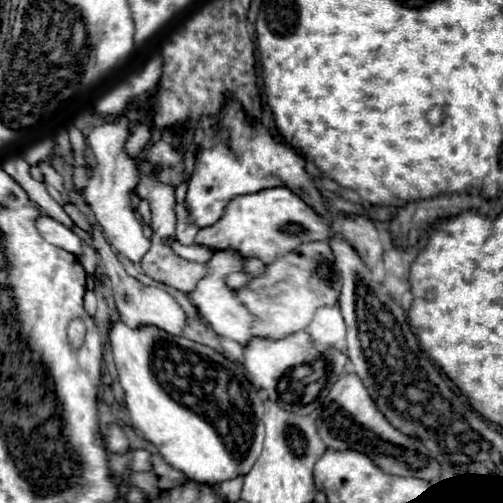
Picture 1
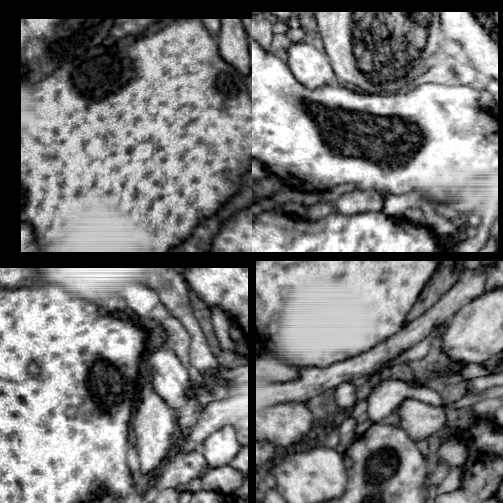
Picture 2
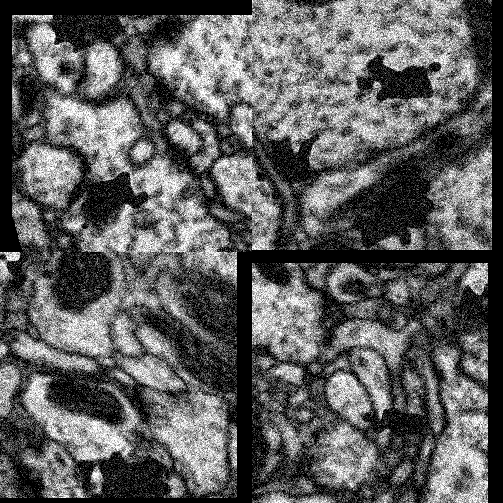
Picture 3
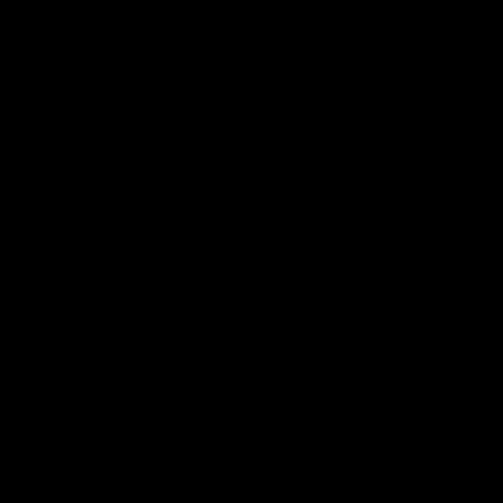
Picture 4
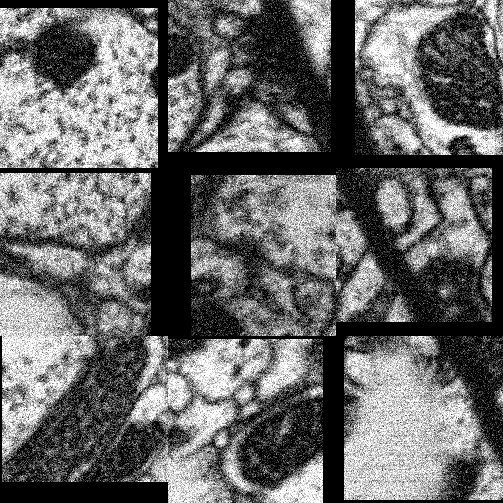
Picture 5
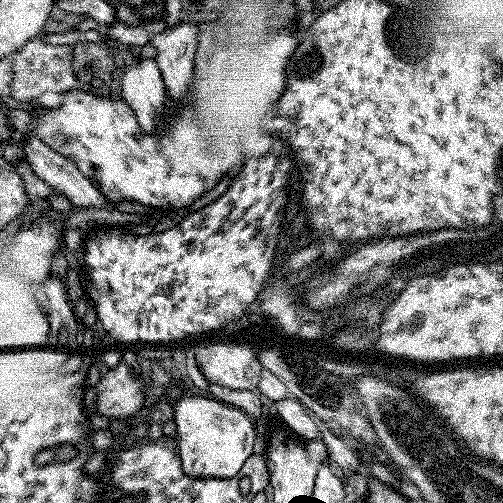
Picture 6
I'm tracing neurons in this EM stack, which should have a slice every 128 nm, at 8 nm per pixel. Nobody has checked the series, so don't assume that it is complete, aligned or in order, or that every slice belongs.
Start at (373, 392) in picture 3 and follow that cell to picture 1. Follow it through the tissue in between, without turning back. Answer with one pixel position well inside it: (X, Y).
(107, 197)

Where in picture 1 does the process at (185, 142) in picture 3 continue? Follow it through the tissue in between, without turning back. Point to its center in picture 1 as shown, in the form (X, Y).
(54, 233)

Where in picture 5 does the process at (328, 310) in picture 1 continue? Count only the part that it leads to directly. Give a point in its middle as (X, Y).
(173, 393)

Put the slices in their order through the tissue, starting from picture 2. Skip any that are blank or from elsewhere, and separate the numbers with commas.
2, 6, 3, 5, 1

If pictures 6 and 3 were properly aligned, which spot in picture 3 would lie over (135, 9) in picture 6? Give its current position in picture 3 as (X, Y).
(297, 322)

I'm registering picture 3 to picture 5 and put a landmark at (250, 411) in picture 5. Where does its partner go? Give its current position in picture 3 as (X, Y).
(90, 365)

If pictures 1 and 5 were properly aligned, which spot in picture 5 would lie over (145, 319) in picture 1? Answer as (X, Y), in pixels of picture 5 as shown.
(367, 365)

